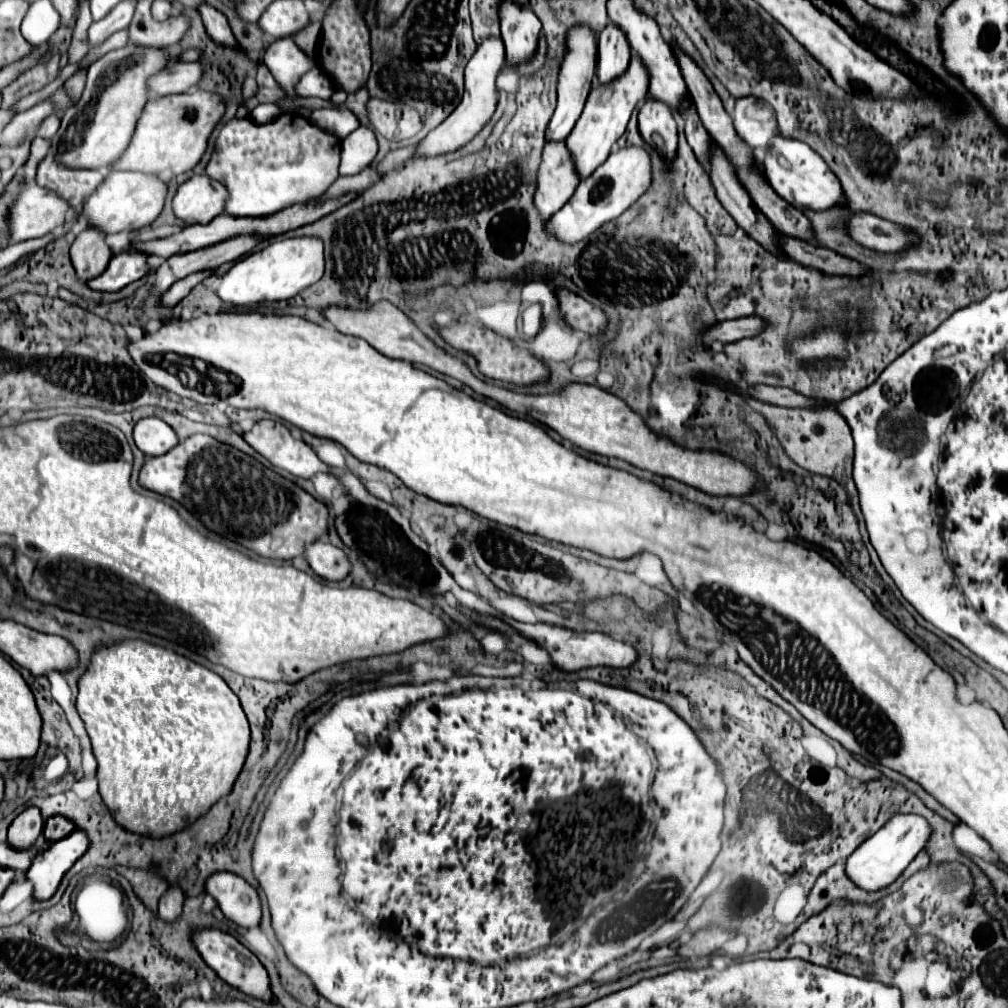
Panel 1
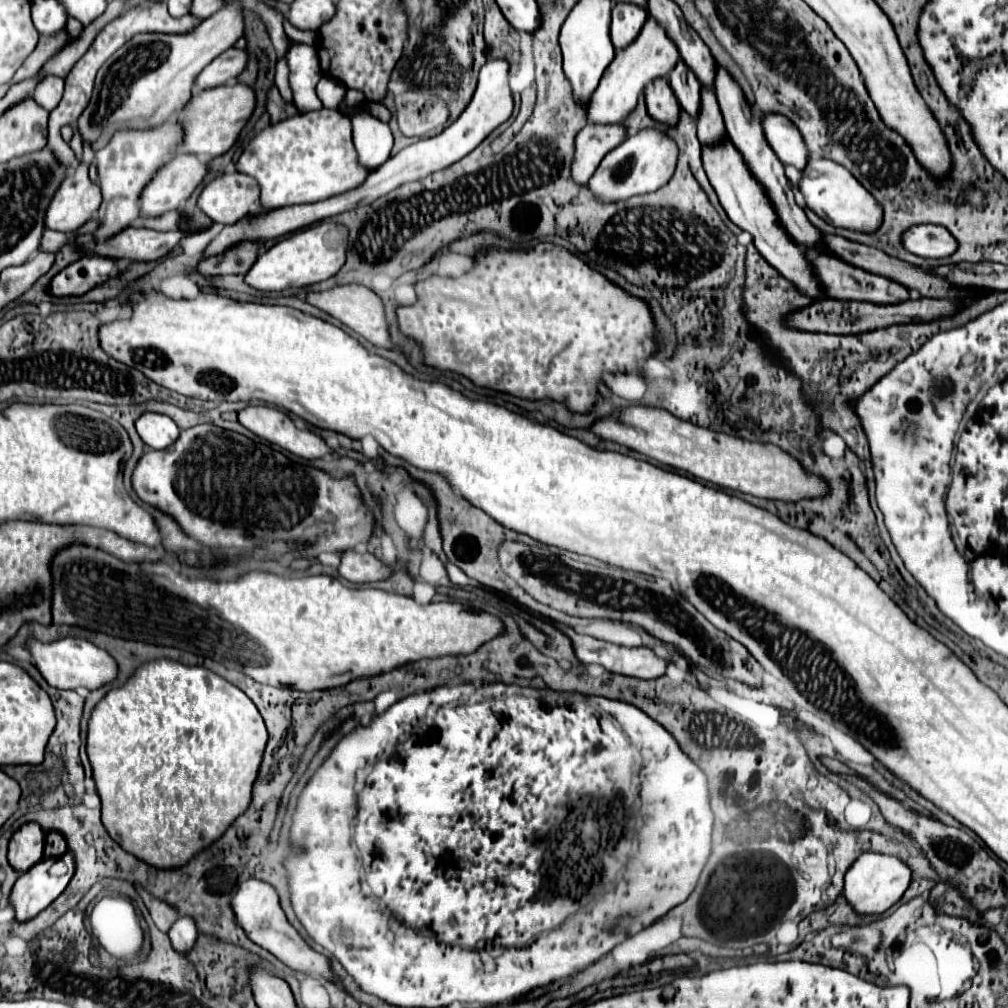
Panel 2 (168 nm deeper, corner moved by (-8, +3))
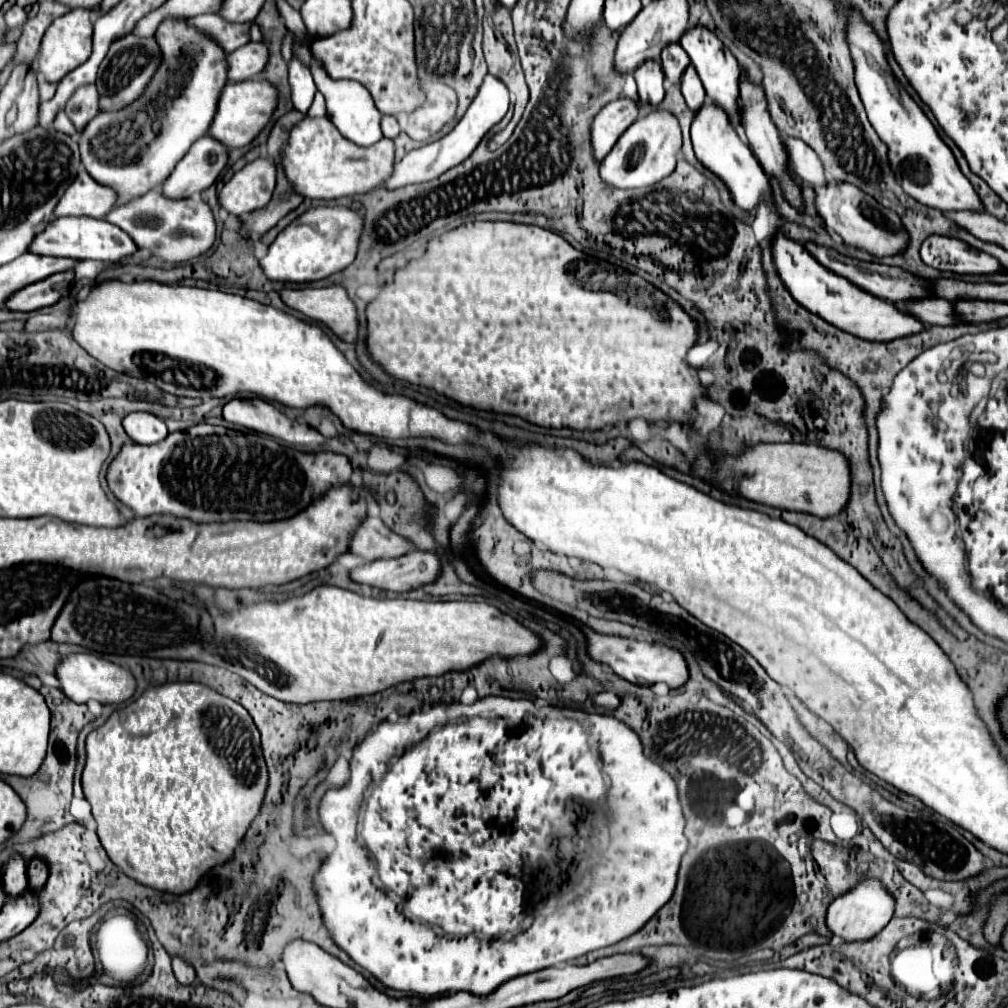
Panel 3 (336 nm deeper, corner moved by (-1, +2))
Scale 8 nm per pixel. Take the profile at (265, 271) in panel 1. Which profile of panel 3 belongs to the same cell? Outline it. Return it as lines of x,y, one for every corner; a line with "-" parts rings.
344,205
312,207
296,217
270,245
270,253
260,259
262,271
274,281
316,281
346,269
358,253
358,235
362,235
362,215

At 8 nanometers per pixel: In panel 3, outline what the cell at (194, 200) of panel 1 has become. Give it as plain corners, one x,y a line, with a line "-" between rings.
258,157
244,169
234,173
234,177
218,193
222,209
232,215
246,215
250,211
262,209
276,187
276,167
268,157

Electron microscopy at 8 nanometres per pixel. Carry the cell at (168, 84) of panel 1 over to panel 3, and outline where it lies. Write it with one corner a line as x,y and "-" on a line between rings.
248,43
234,53
228,55
228,79
230,81
246,81
254,79
266,67
270,51
266,43

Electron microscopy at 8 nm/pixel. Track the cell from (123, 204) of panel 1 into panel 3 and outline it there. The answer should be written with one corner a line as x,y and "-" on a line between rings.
210,135
200,137
164,181
164,195
170,199
186,199
208,189
218,179
226,163
228,147
222,147
222,143
210,139

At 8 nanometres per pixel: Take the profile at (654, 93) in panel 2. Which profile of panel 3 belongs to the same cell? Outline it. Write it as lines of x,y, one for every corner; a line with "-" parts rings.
642,63
642,67
634,71
634,79
638,83
640,101
656,107
664,99
664,71
660,63

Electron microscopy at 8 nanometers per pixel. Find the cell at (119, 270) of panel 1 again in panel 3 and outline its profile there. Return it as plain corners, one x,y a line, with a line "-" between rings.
72,271
50,275
50,279
36,281
32,285
26,285
24,289
18,289
14,295
10,295
10,299
6,299
4,309
28,313
54,305
72,287
72,281
74,281

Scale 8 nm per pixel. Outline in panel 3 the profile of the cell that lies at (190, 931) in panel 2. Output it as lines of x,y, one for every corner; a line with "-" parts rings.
172,959
172,967
174,967
174,975
178,979
178,983
182,985
192,985
196,981
196,973
194,973
194,967
188,965
184,959

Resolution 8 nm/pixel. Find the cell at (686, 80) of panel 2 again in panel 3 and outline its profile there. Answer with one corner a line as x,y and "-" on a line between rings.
670,43
670,47
662,51
662,67
670,83
678,83
688,65
690,65
690,59
686,51
680,47
680,43

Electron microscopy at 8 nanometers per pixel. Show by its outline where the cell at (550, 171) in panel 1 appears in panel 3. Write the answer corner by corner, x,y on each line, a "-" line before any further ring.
618,99
608,103
592,123
594,157
602,159
614,147
618,137
638,119
638,103
632,99

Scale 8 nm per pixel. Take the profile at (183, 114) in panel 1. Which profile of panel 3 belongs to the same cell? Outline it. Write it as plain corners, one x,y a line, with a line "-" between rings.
250,79
240,83
226,83
216,117
210,125
210,135
218,141
222,141
226,147
246,147
252,143
260,131
268,125
268,119
278,107
278,89
272,83
266,83
266,79

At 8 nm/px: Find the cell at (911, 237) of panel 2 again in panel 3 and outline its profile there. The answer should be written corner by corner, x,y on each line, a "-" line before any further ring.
930,235
922,243
920,255
926,265
960,275
992,275
1002,271
998,259
968,247
964,241
954,237

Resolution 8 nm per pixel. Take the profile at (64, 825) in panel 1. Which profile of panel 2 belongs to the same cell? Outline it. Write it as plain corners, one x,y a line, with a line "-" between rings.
51,830
47,832
45,836
45,856
47,858
57,858
61,854
67,852
67,842
65,842
65,836
57,830

